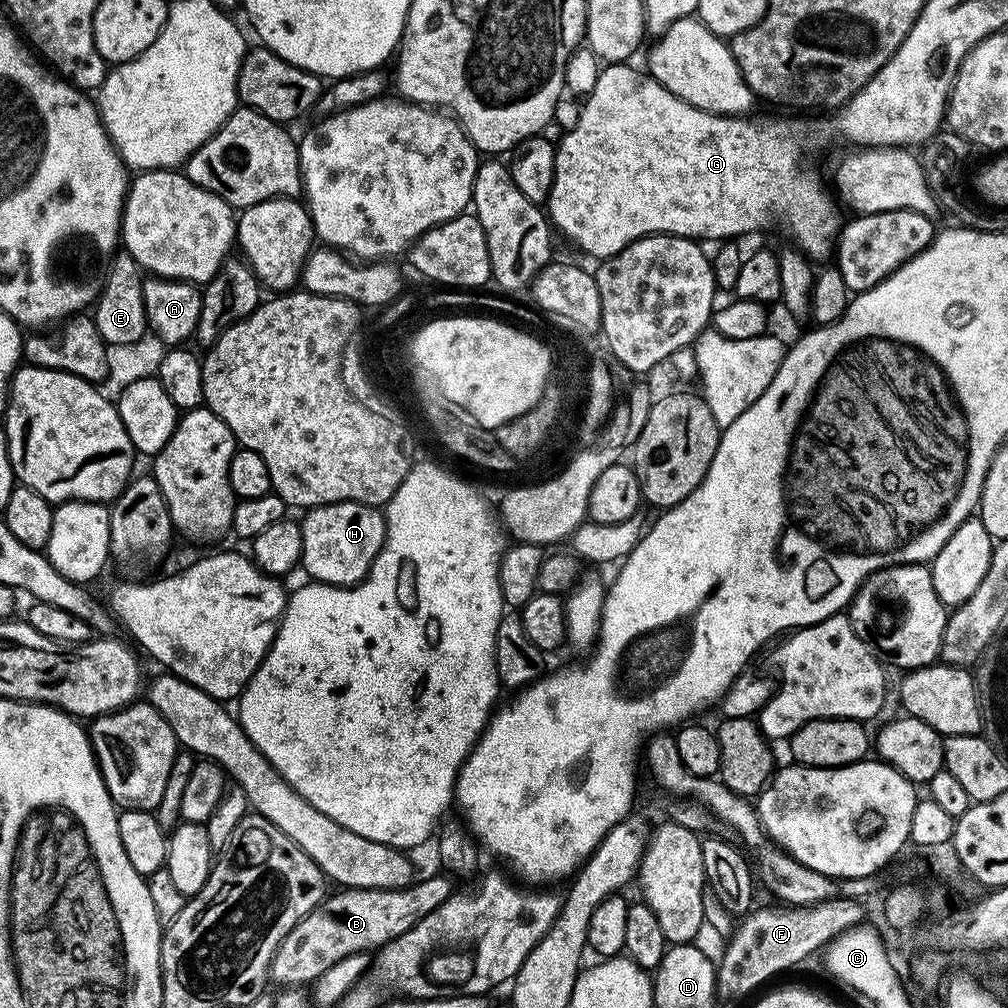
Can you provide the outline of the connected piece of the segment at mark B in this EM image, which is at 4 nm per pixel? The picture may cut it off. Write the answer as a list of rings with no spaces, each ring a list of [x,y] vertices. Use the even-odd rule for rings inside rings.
[[[439,875],[429,884],[417,879],[411,886],[398,890],[346,888],[336,890],[333,896],[331,893],[313,912],[306,914],[306,918],[286,934],[286,938],[282,938],[268,966],[269,981],[273,985],[280,984],[276,986],[281,989],[311,985],[326,969],[346,957],[371,953],[406,934],[406,930],[422,922],[430,910],[438,910],[438,906],[452,896],[454,885],[448,881],[451,879],[447,875]]]

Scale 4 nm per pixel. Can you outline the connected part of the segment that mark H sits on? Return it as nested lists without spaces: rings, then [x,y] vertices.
[[[338,502],[322,504],[319,508],[309,508],[303,513],[304,520],[300,524],[302,530],[302,568],[309,572],[313,581],[321,584],[338,584],[351,586],[359,584],[368,575],[374,558],[384,545],[385,513],[379,507],[358,502]]]

